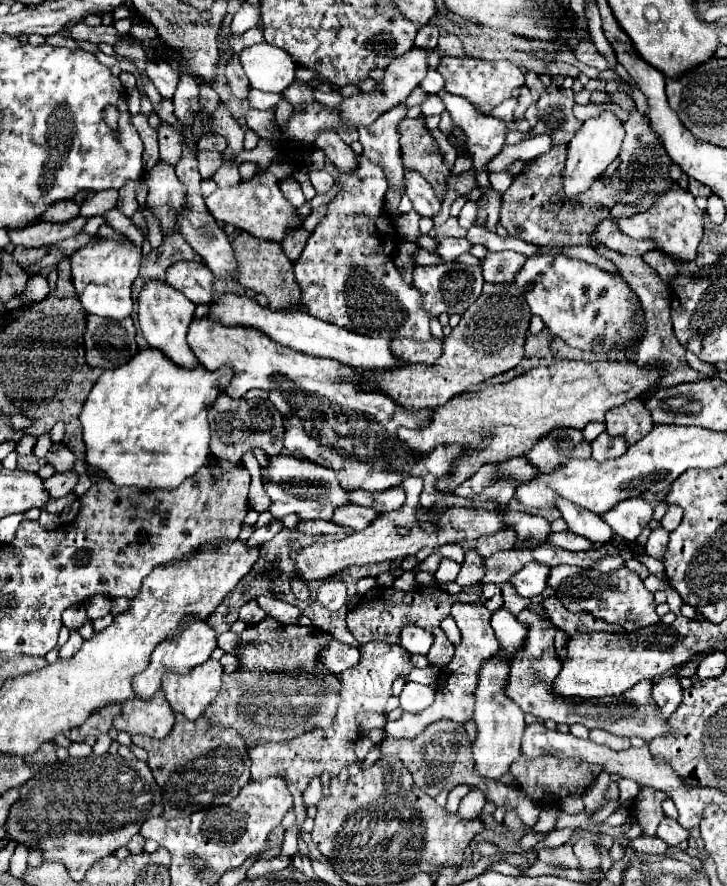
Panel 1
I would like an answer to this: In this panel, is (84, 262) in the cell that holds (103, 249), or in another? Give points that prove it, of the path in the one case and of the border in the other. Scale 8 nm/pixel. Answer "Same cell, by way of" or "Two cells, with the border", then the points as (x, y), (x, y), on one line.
Same cell, by way of (92, 254)

